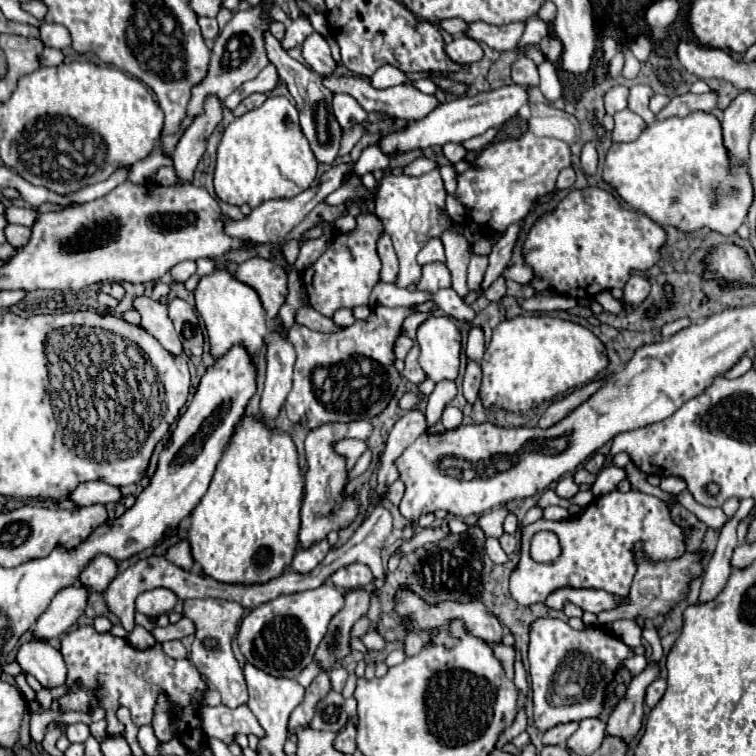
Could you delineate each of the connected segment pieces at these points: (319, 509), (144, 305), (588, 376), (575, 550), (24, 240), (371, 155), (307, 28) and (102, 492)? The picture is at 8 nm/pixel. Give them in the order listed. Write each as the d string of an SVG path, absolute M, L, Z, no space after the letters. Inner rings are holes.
M354 420L354 422L326 422L312 432L308 432L306 438L306 460L308 460L308 472L306 472L306 498L302 502L302 528L300 528L300 546L314 544L316 540L326 538L330 530L338 530L346 524L350 524L356 516L356 500L344 498L344 486L346 486L346 464L344 458L338 456L332 450L334 440L340 438L360 438L366 440L372 432L372 424L368 420Z
M138 296L134 300L134 308L142 316L140 326L146 332L150 332L170 354L180 356L184 352L182 342L180 342L180 338L178 338L178 334L176 334L176 330L172 326L172 320L168 318L168 312L166 312L164 304L154 302L148 296Z
M516 316L512 320L504 320L494 328L492 340L484 352L482 358L482 388L480 388L480 398L484 406L498 406L508 412L526 412L532 406L542 404L542 400L550 400L556 394L562 394L570 388L584 386L596 378L598 372L602 372L608 364L604 344L584 326L570 322L570 320L560 320L554 316Z
M612 490L604 496L594 498L584 512L570 516L572 520L546 520L540 518L534 524L522 526L522 540L520 540L520 562L518 568L510 576L510 594L512 598L522 604L530 606L540 600L546 600L558 588L588 588L588 590L606 590L614 596L626 598L630 592L632 578L636 574L636 556L634 546L640 544L642 556L650 562L674 560L686 552L686 538L690 530L678 526L672 520L668 506L648 494L642 492L628 492L622 494L620 490ZM550 530L558 534L562 554L554 564L536 564L530 554L530 538L534 532Z
M8 224L6 228L6 240L14 246L14 248L24 248L28 244L32 236L32 230L26 226L16 226L16 224Z
M372 142L370 146L364 148L362 156L356 160L356 164L354 164L354 172L356 172L358 176L364 176L366 172L384 170L384 168L388 168L388 164L390 164L392 158L394 158L392 154L382 152L380 142Z
M296 18L292 20L292 24L286 28L286 36L282 40L282 48L290 50L298 44L302 44L310 34L314 32L314 28L310 26L310 22L306 18Z
M102 480L96 482L84 482L72 492L70 496L78 506L92 506L92 504L108 504L118 502L122 498L122 492L116 486L110 486Z

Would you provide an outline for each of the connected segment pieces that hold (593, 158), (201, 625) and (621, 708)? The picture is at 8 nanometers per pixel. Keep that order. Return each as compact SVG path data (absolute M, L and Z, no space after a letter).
M586 142L586 144L582 146L580 160L582 160L582 168L584 168L586 174L594 174L594 172L596 172L598 154L596 154L596 148L594 148L594 142Z
M206 598L206 600L186 600L184 602L184 616L190 618L196 626L192 650L190 650L190 660L198 668L202 676L222 694L222 704L236 708L240 704L246 704L248 694L246 694L246 684L244 684L244 674L234 658L232 652L232 636L236 636L238 622L244 614L244 608L236 602L226 602L218 598Z
M646 666L646 670L632 678L628 688L628 698L620 700L616 710L612 712L610 720L606 722L606 734L618 736L624 744L630 744L632 738L638 734L644 716L644 692L646 686L658 678L658 666Z

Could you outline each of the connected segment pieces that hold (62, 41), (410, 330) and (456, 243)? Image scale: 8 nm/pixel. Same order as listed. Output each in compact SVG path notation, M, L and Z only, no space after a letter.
M42 22L38 30L40 30L40 40L44 42L44 46L58 48L58 50L70 46L70 36L68 36L68 30L64 26Z
M416 312L416 314L408 316L408 318L406 318L406 322L404 322L402 332L414 340L414 338L416 338L416 330L418 330L418 326L420 326L422 322L426 322L428 318L430 318L430 314L428 314L428 312Z
M454 228L446 230L442 234L442 244L446 250L446 266L452 274L452 288L460 294L466 296L468 284L466 284L466 268L468 268L468 240L458 234Z

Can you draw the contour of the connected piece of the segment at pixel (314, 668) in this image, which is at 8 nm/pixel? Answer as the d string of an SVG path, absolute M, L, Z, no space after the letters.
M312 662L308 668L304 668L304 672L298 676L298 684L302 686L302 688L308 688L308 684L318 676L318 672L320 672L320 668L318 668L318 664L316 662Z

